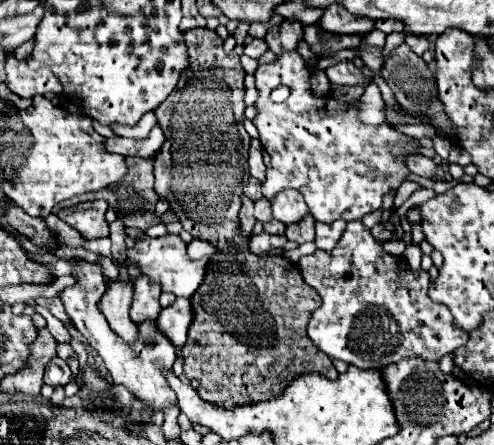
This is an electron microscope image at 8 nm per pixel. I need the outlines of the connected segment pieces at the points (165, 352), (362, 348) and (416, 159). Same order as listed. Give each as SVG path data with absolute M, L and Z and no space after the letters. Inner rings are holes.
M80 260L80 264L76 264L70 274L76 278L76 284L64 288L64 292L60 294L60 300L66 308L66 314L70 316L72 324L74 324L74 328L102 356L112 382L124 384L128 390L132 390L132 394L136 394L136 398L140 398L144 404L152 404L152 408L156 408L156 410L172 406L176 402L176 394L168 388L164 372L168 368L172 368L172 364L174 364L174 346L160 332L156 320L138 324L138 340L134 344L126 344L120 336L116 336L110 330L104 314L100 312L98 302L100 302L104 288L106 288L100 266Z
M348 222L340 242L334 250L316 250L310 256L300 258L300 274L308 286L322 296L322 306L312 314L308 322L308 336L330 358L342 360L358 368L384 368L404 358L424 358L440 362L442 356L452 354L456 348L468 342L468 334L454 324L454 316L444 304L436 304L428 296L430 274L426 270L412 270L402 256L392 256L382 250L382 242L362 222Z
M414 154L406 158L406 168L412 170L412 174L424 176L424 178L434 178L436 174L436 164L430 158L424 158L422 154Z

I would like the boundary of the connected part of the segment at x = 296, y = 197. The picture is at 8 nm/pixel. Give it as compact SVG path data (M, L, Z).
M282 190L280 194L270 198L270 206L272 216L284 224L298 222L300 218L304 218L304 214L308 214L308 206L298 190Z

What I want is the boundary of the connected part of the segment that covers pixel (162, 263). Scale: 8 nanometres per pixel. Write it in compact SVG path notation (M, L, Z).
M130 230L134 238L134 248L128 250L128 262L134 262L142 268L142 274L152 278L154 282L162 284L162 292L172 292L174 296L190 298L198 286L204 282L206 266L210 258L192 260L186 254L186 242L178 234L164 234L162 238L146 238L140 230Z

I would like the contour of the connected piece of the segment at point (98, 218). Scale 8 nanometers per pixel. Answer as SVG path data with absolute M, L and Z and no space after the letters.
M94 200L74 208L64 208L58 212L58 218L78 230L84 240L96 240L108 236L108 222L104 218L106 210L108 204L104 200Z

